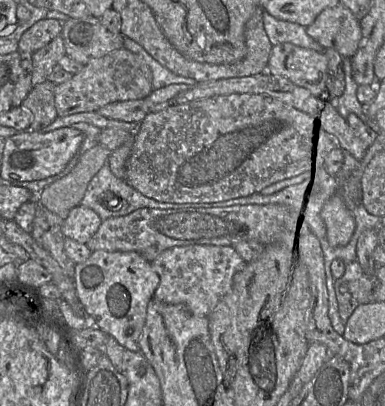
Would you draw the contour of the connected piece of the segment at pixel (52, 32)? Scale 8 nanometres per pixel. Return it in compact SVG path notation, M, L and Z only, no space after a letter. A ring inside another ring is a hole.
M42 19L26 30L18 42L18 51L30 56L61 34L62 23L56 19Z

